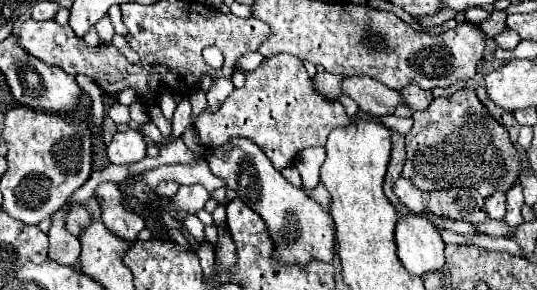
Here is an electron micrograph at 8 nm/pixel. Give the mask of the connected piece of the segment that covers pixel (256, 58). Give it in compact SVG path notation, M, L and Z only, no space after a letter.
M248 52L248 56L242 56L242 58L238 60L236 70L252 72L252 70L256 70L256 68L260 66L260 62L262 62L262 60L264 60L264 58L260 56L260 52Z

